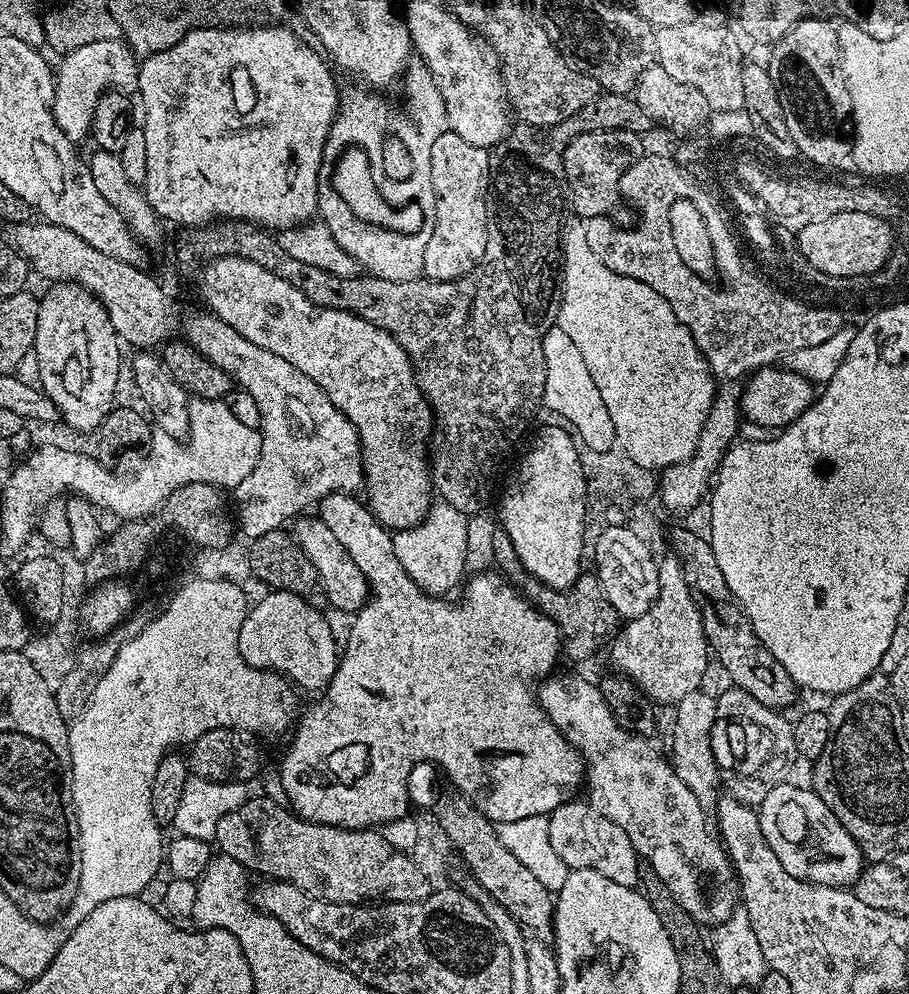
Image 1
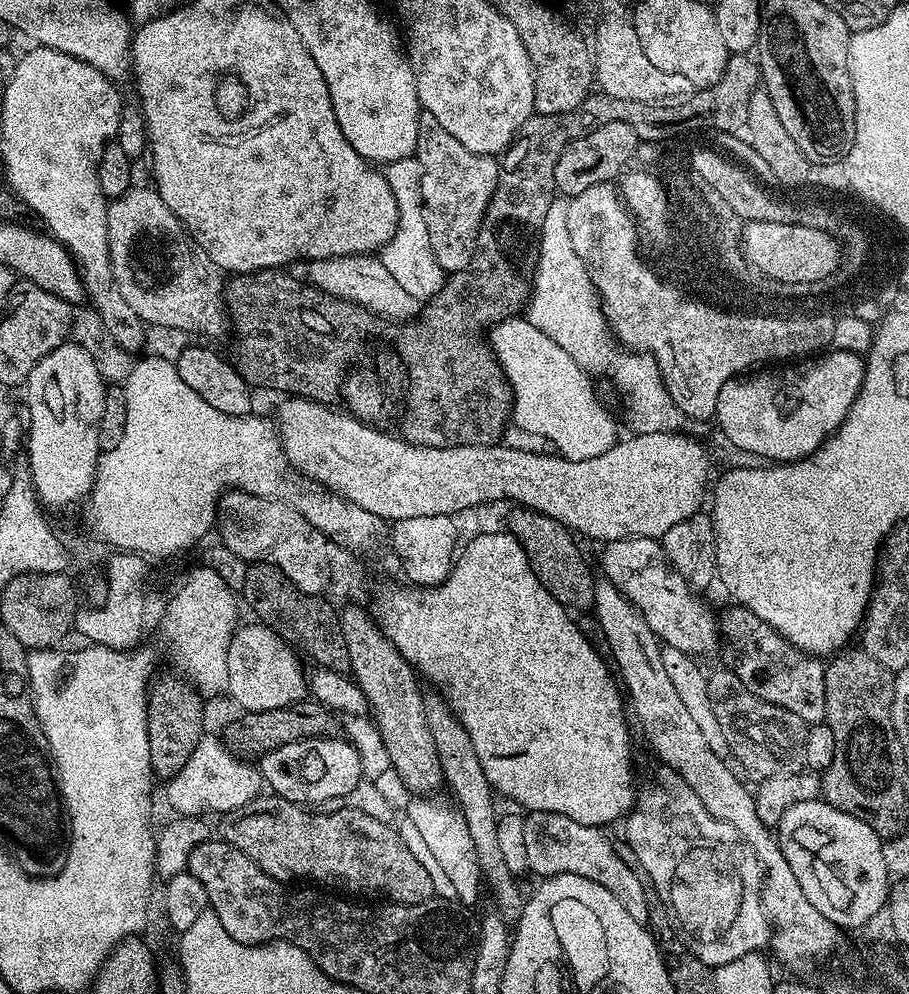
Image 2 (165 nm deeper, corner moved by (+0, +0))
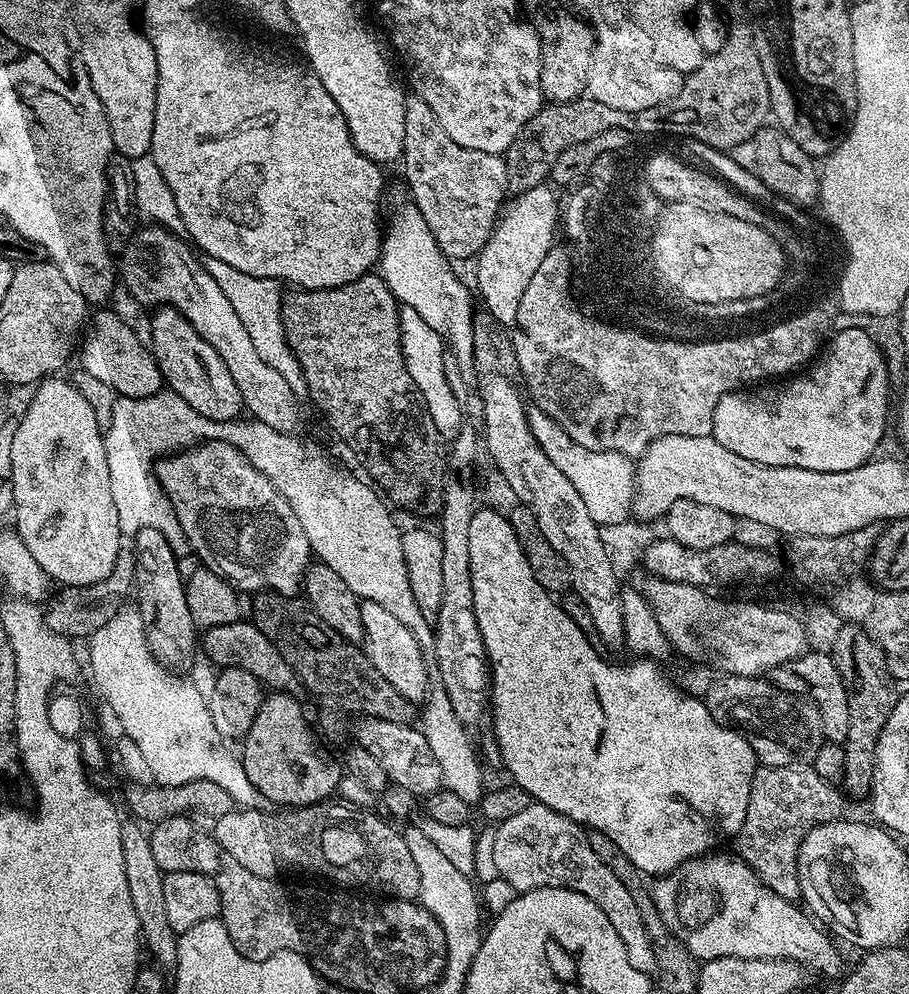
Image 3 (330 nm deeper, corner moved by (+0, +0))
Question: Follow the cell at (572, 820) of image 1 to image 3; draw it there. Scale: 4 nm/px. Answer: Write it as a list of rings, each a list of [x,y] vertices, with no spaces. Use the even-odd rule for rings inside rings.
[[[533,802],[526,806],[526,810],[518,810],[518,814],[510,814],[510,818],[499,821],[495,828],[490,862],[498,866],[501,880],[510,882],[517,893],[535,888],[565,888],[590,898],[610,918],[614,930],[618,930],[630,966],[634,966],[634,970],[655,973],[654,946],[650,934],[646,934],[638,902],[634,902],[630,890],[622,886],[618,874],[614,874],[614,870],[594,854],[588,832],[581,825],[558,814],[558,810],[550,810],[550,806]]]

